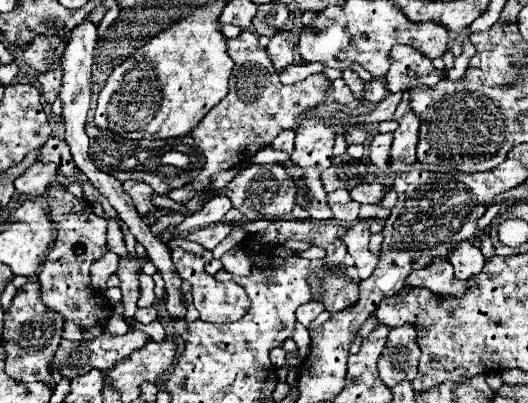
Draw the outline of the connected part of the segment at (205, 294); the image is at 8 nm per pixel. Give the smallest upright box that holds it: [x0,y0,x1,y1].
[170,248,251,323]

